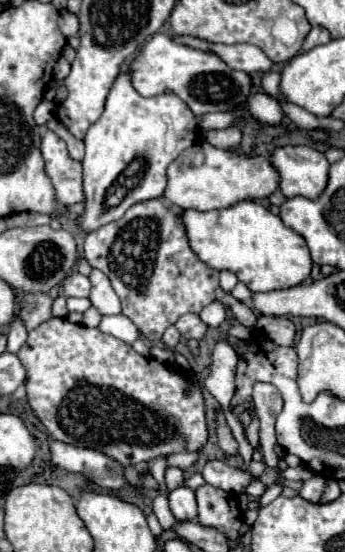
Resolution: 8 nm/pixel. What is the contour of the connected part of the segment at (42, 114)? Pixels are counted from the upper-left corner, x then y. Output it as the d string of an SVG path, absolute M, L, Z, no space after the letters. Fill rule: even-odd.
M43 100L43 102L37 106L37 110L35 110L35 122L37 122L37 124L45 124L45 122L53 116L53 110L55 110L55 104Z

